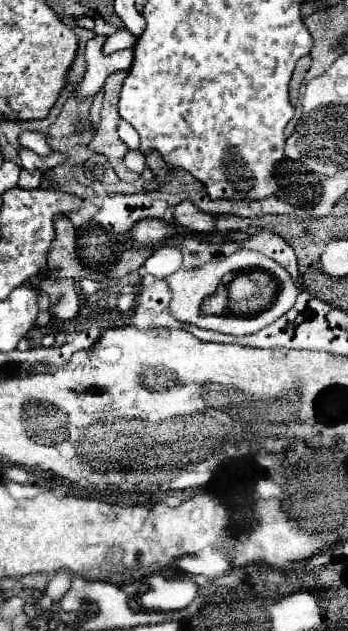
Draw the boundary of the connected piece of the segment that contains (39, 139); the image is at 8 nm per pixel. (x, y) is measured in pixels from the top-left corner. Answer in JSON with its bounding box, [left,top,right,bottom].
[20,131,52,157]

